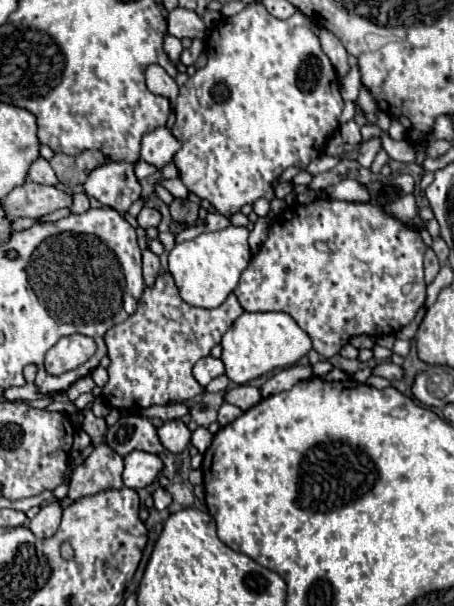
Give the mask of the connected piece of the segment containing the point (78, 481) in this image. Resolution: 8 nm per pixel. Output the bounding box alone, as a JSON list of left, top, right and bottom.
[68,444,122,500]

